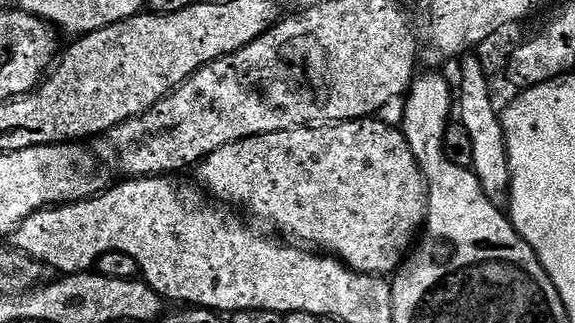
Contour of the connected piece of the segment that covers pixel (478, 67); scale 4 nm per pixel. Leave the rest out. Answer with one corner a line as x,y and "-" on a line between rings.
471,53
462,60
459,67
459,87
457,83
457,119
469,129
469,137
473,140
473,161
471,170
475,172
477,181
481,181
481,189
485,189
485,197
493,201
493,205
506,208
511,202
511,166
507,142
503,132
503,120
500,108
495,108
495,99
491,96
491,83
487,80
487,71
483,63

